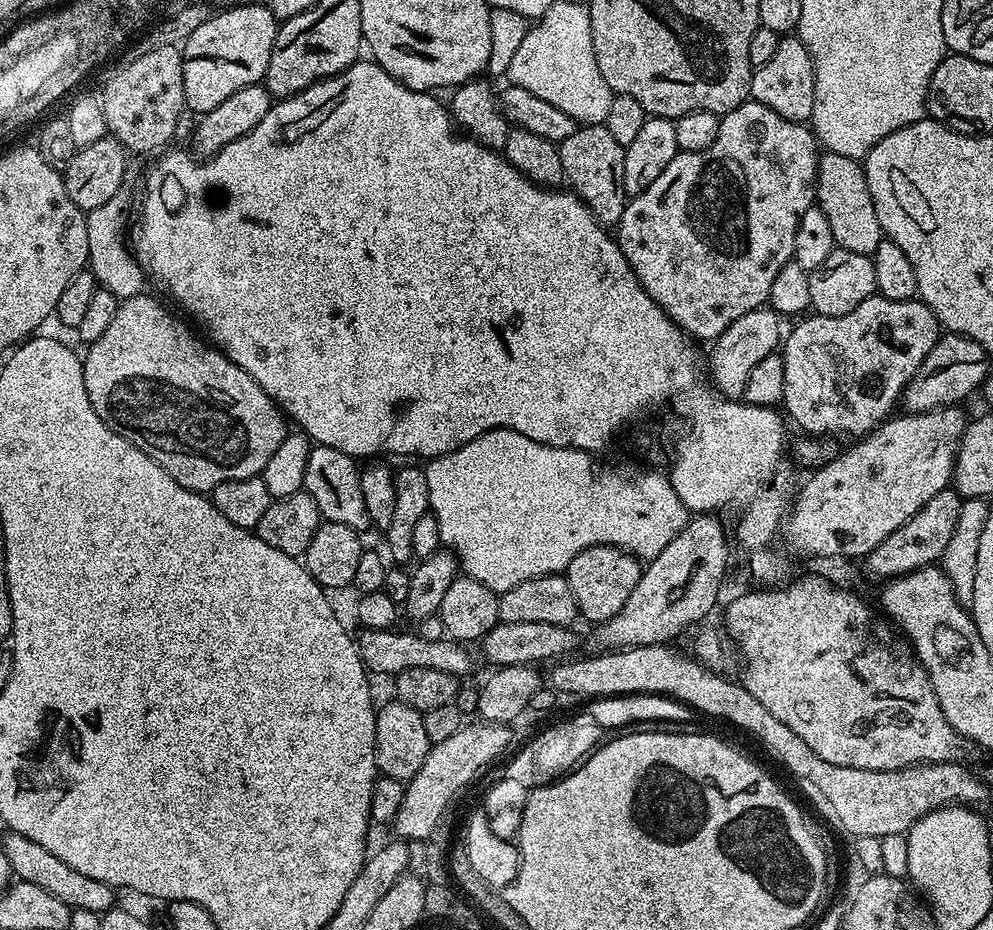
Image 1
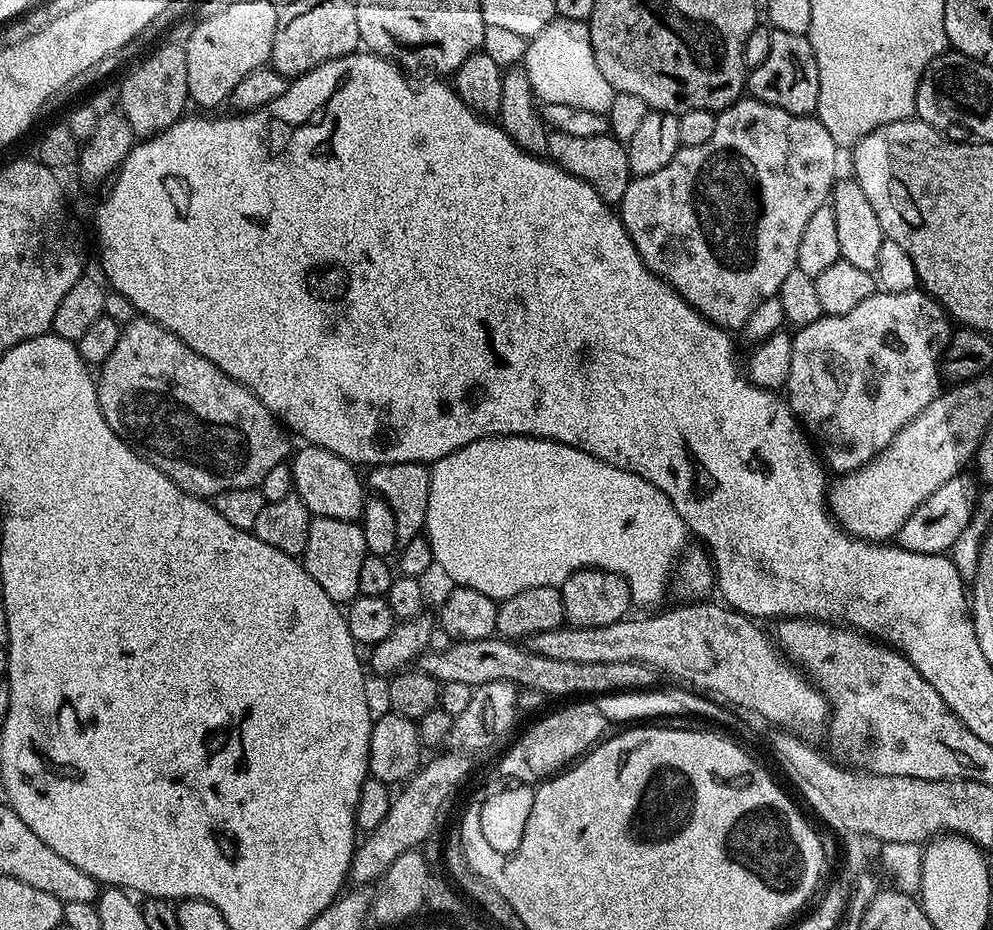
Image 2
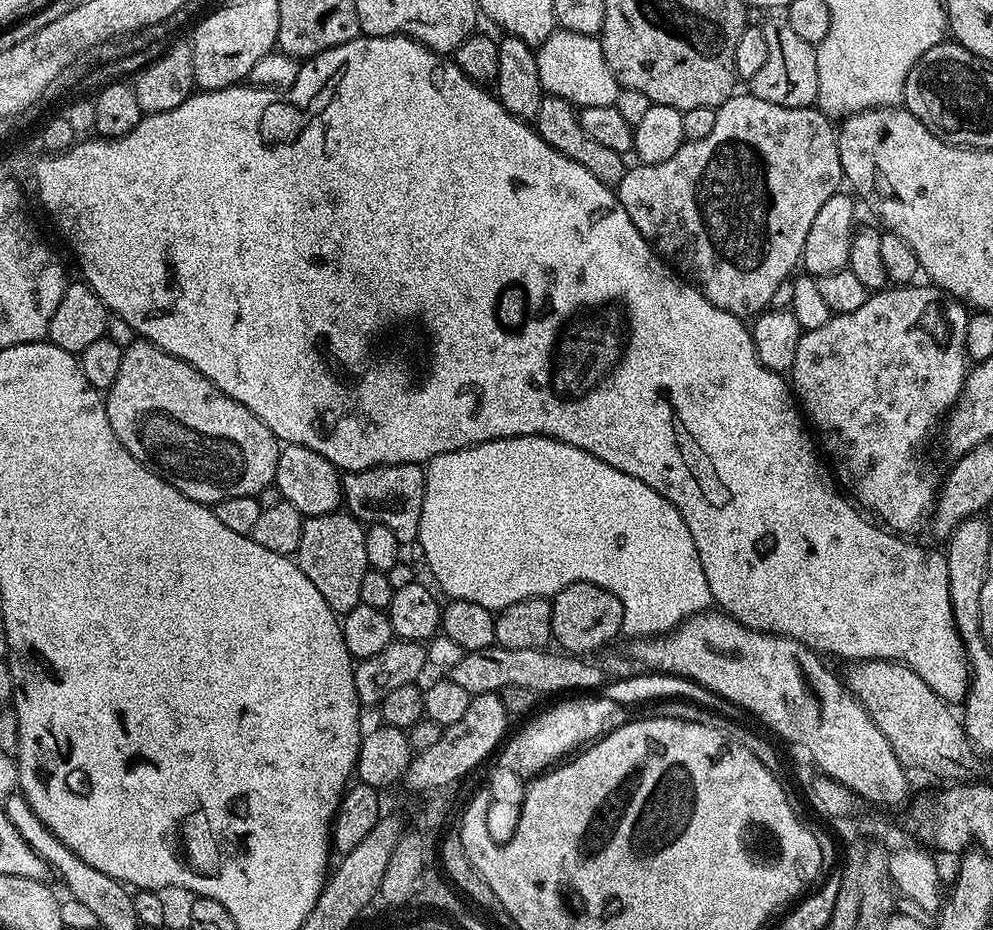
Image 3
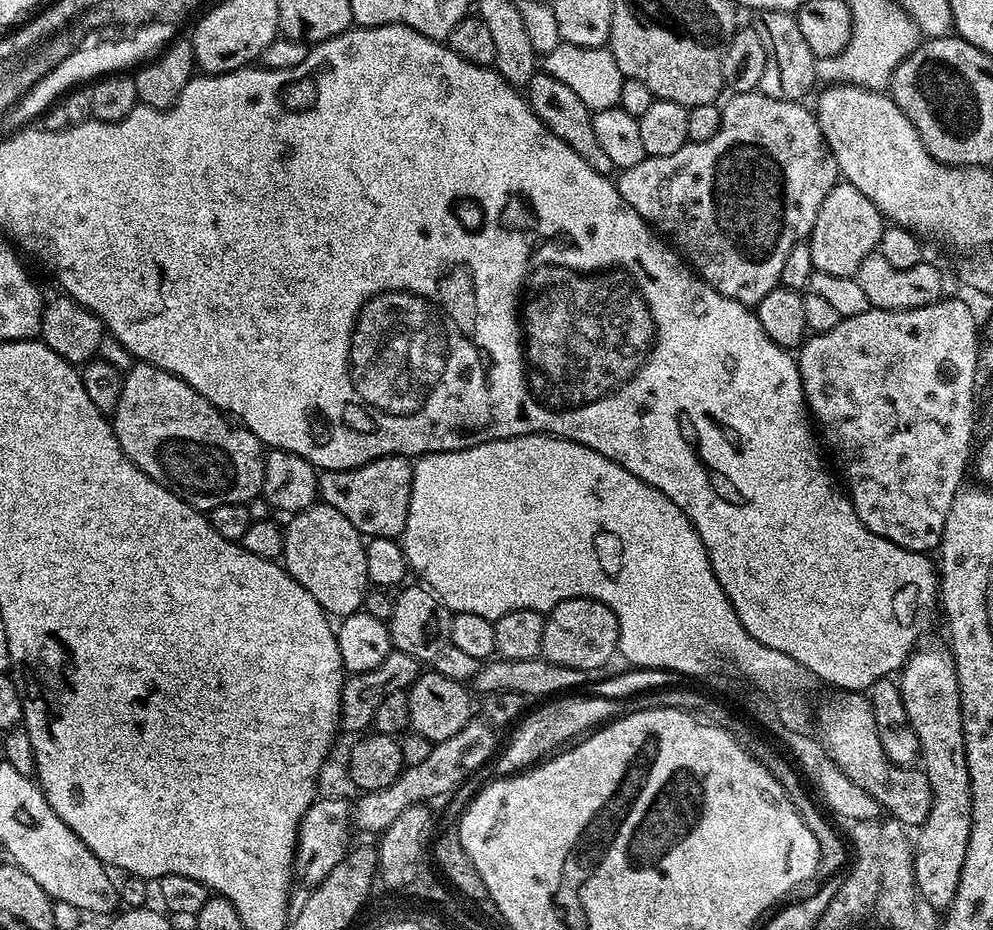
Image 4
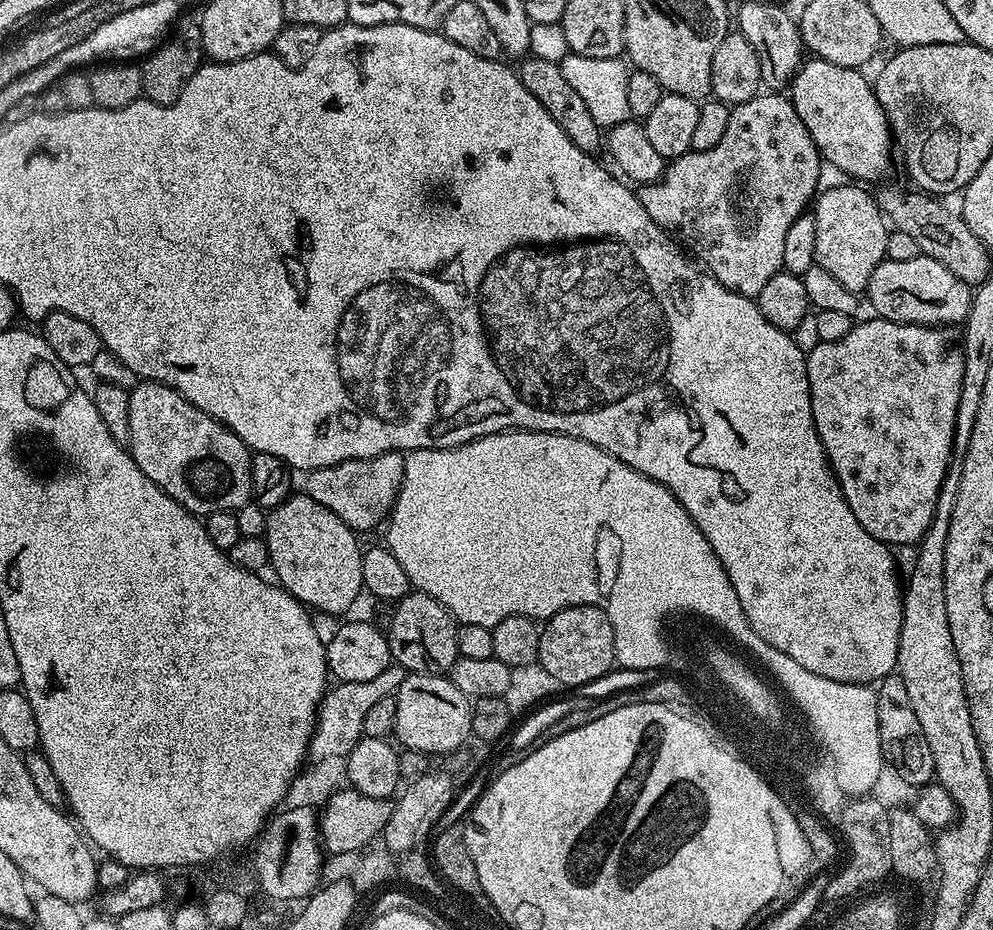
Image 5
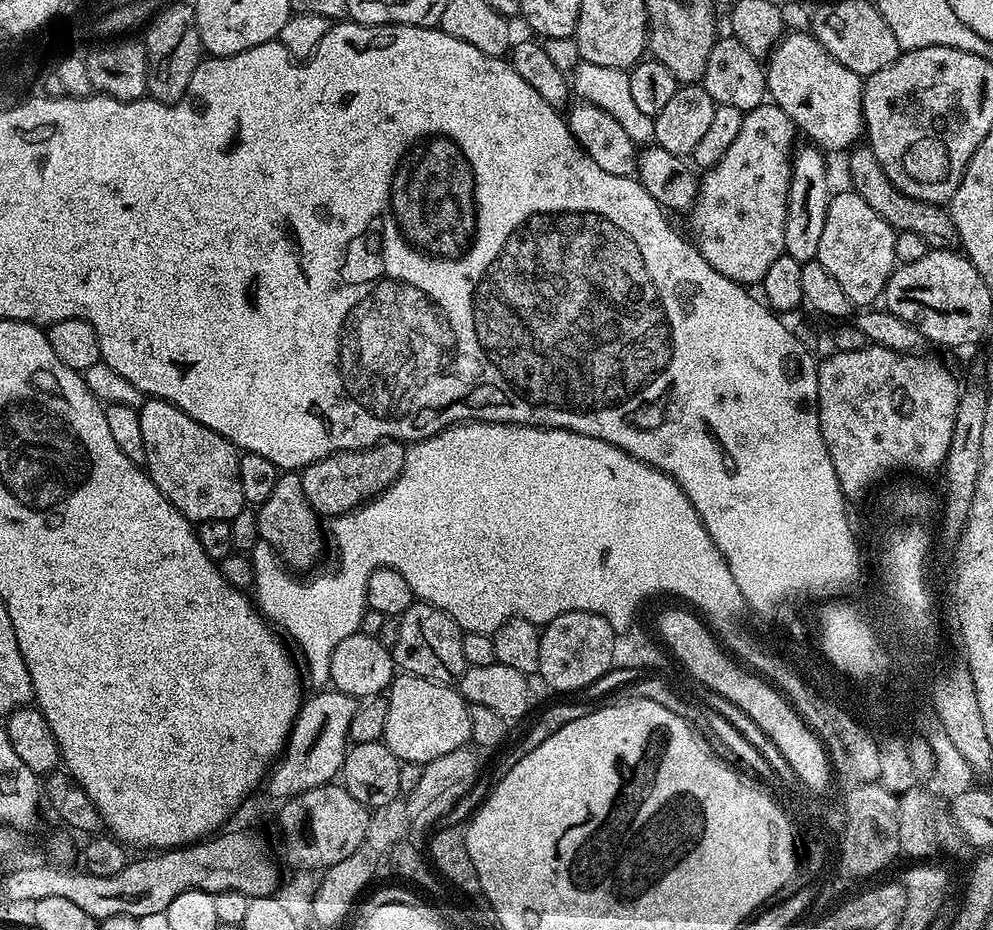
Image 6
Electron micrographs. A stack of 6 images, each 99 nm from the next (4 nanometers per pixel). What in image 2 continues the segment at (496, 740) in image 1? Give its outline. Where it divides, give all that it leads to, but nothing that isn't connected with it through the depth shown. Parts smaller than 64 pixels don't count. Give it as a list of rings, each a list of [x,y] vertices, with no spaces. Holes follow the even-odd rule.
[[[448,752],[446,756],[436,756],[425,763],[412,779],[407,781],[393,795],[392,805],[381,824],[359,841],[356,854],[352,858],[351,883],[366,886],[370,880],[379,881],[384,872],[399,855],[412,849],[419,849],[433,834],[436,819],[444,808],[444,803],[456,792],[456,787],[468,776],[469,757],[456,752]]]

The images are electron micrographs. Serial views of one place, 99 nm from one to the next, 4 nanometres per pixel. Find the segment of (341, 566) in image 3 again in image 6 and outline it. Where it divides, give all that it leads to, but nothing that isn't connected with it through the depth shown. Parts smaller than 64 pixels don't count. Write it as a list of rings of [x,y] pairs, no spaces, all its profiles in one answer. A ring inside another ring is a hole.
[[[288,470],[277,475],[270,498],[266,498],[266,502],[259,505],[256,521],[260,531],[260,540],[270,545],[285,565],[296,564],[295,571],[300,574],[309,571],[307,568],[315,562],[316,555],[320,552],[320,523],[322,520],[312,509],[308,499],[304,497],[295,471]]]

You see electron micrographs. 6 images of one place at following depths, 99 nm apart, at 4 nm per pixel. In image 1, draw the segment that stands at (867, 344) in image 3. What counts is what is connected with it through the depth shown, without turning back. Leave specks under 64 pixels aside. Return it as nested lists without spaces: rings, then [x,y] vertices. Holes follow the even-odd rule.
[[[877,294],[866,298],[862,306],[854,306],[850,314],[812,314],[804,319],[782,340],[782,355],[786,366],[786,390],[782,408],[790,420],[792,415],[793,422],[804,431],[801,433],[813,434],[818,438],[824,438],[827,432],[853,432],[853,437],[860,438],[889,419],[894,412],[892,407],[903,397],[910,378],[914,378],[926,354],[934,350],[936,341],[942,335],[936,315],[919,298],[891,300]]]

